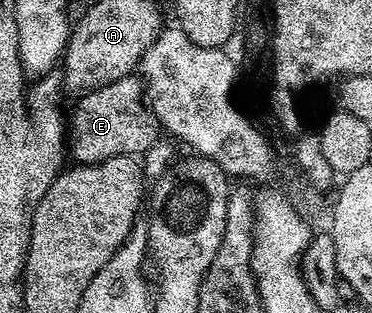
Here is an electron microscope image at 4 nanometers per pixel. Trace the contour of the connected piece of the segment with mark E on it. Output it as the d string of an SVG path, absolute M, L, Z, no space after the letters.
M141 77L121 78L104 88L87 90L77 101L74 115L68 118L68 154L75 163L103 162L121 154L142 156L159 141L160 127L144 97Z

